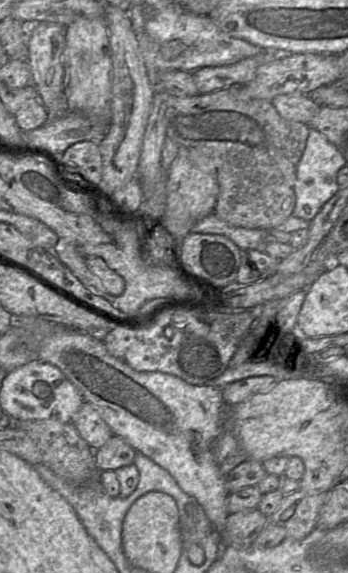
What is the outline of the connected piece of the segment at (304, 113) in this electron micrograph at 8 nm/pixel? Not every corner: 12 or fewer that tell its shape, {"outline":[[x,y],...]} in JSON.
{"outline":[[278,95],[271,103],[284,119],[307,125],[320,108],[309,95]]}

